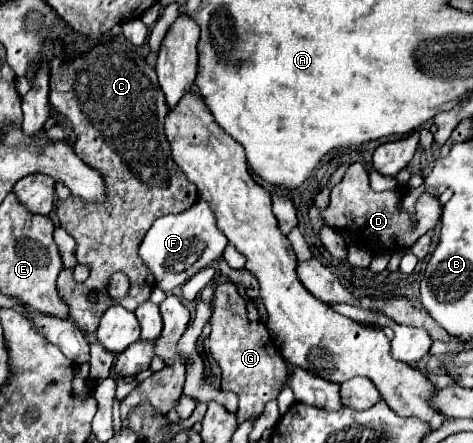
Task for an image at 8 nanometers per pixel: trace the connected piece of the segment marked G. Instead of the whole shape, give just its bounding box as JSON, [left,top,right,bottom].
[207,282,287,424]

